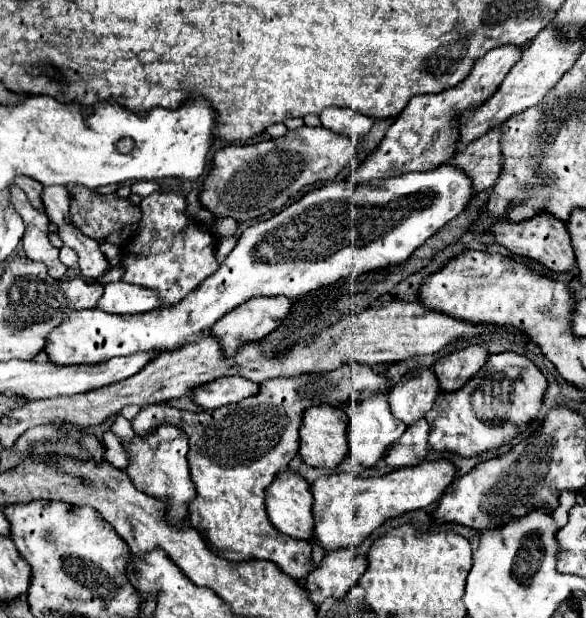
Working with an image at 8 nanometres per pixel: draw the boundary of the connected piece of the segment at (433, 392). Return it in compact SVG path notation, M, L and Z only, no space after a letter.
M419 366L413 372L401 376L399 382L393 386L389 394L391 412L407 426L415 424L429 412L429 408L433 408L439 392L441 388L433 368Z

